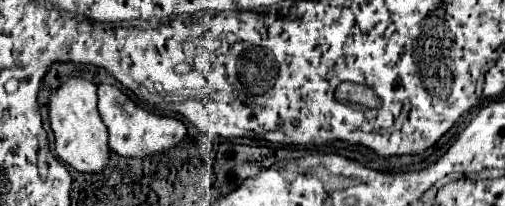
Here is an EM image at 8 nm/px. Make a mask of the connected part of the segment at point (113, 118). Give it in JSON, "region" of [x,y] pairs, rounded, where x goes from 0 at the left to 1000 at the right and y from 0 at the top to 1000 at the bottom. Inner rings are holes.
{"region":[[[196,413],[196,549],[216,626],[216,714],[240,762],[299,762],[343,723],[370,646],[362,587],[347,568],[319,568],[311,549],[275,529],[251,461],[232,422]]]}

